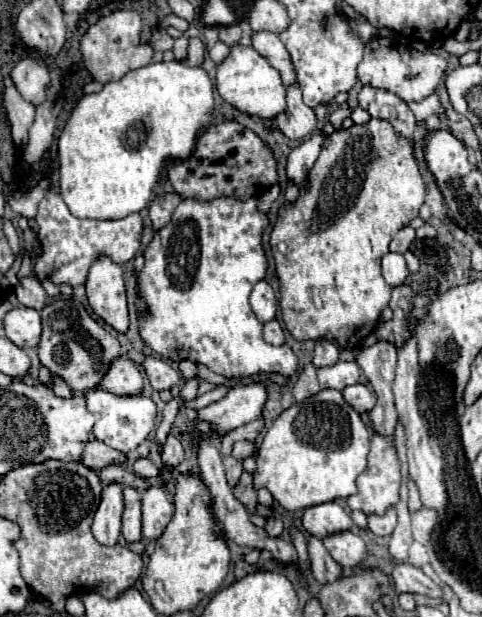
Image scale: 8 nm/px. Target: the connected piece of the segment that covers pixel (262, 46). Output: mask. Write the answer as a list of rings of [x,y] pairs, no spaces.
[[[260,31],[252,35],[252,47],[268,59],[268,63],[280,73],[284,87],[296,85],[296,71],[292,67],[292,59],[288,59],[288,49],[280,43],[278,35],[270,31]]]

